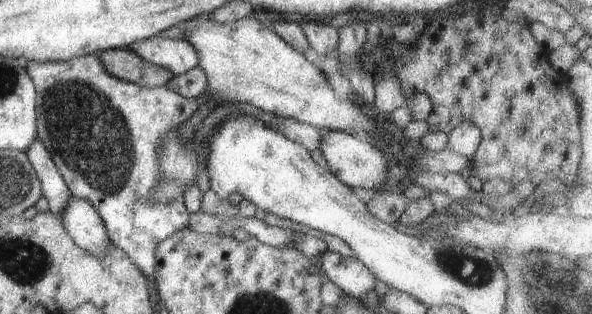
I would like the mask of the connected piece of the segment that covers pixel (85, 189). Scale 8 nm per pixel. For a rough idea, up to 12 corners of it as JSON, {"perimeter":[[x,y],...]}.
{"perimeter":[[98,54],[21,60],[37,137],[73,197],[157,289],[188,228],[150,201],[158,143],[199,103]]}

